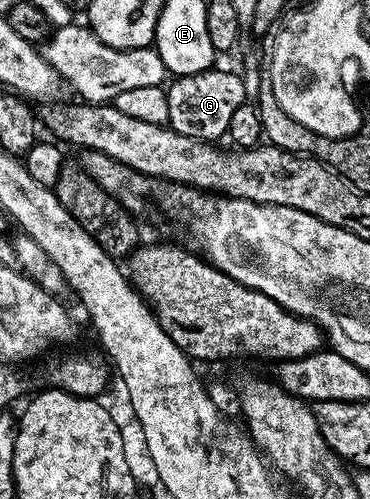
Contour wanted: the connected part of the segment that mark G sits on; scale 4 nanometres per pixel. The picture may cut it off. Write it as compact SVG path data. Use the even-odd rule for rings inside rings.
M215 67L191 77L180 77L169 82L166 89L168 99L168 125L180 135L195 137L198 141L217 142L230 132L232 115L236 107L247 104L244 83L237 72Z

